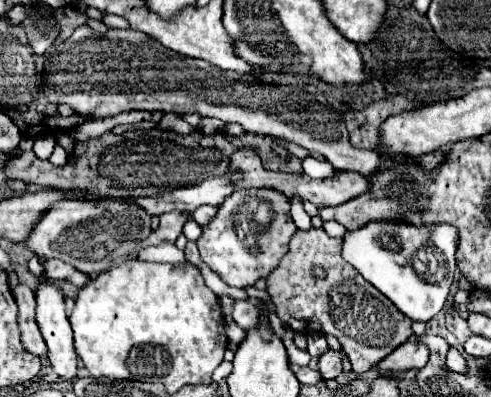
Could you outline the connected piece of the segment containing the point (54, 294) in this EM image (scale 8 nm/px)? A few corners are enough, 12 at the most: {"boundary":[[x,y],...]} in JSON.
{"boundary":[[39,282],[37,324],[49,362],[77,378],[73,330],[59,288]]}

